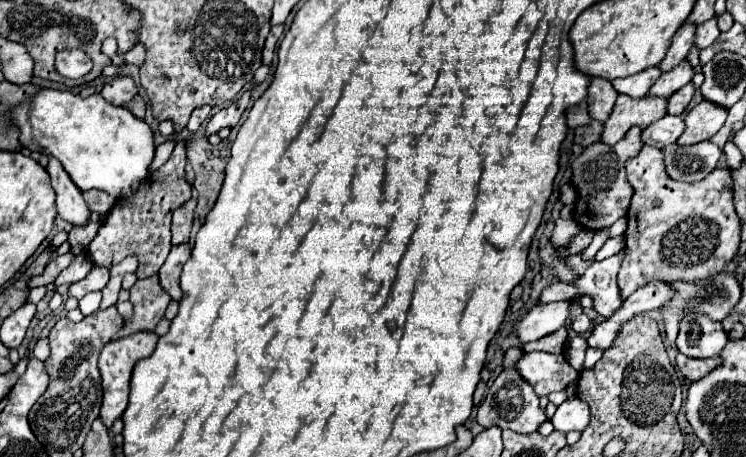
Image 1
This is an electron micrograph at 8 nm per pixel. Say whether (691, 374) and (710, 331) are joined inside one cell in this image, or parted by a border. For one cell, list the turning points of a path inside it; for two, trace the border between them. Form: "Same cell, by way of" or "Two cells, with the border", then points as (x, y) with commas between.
Two cells, with the border (677, 352), (694, 359), (720, 357)

